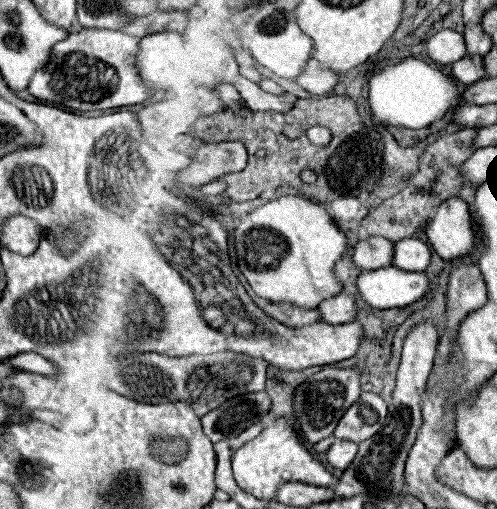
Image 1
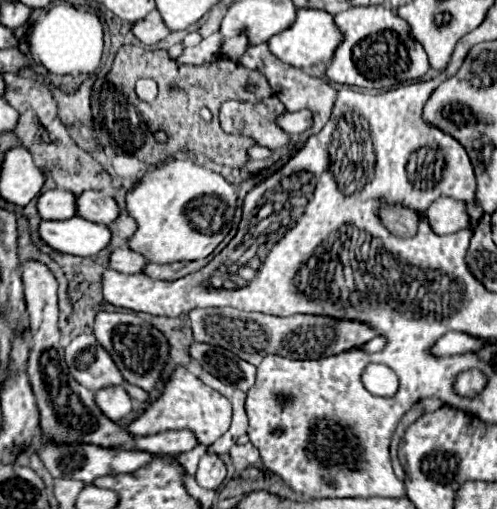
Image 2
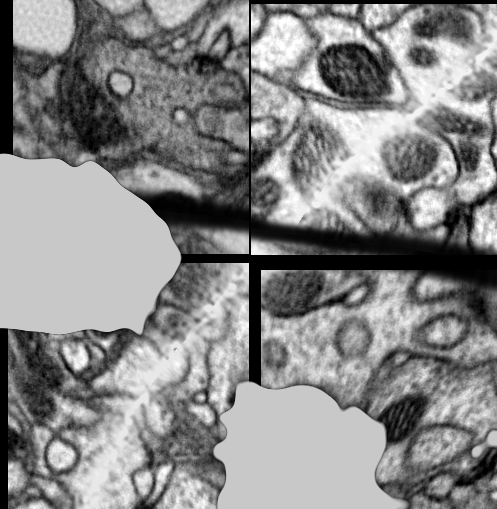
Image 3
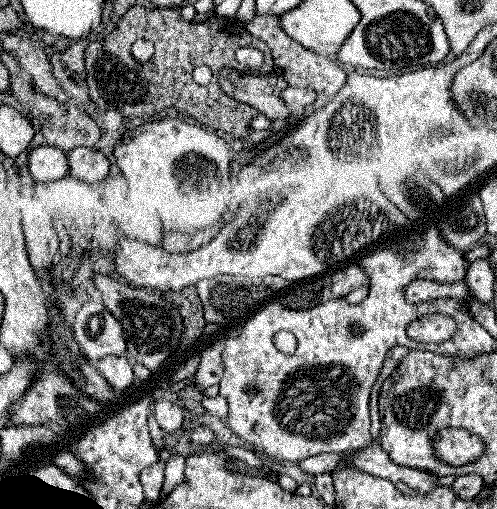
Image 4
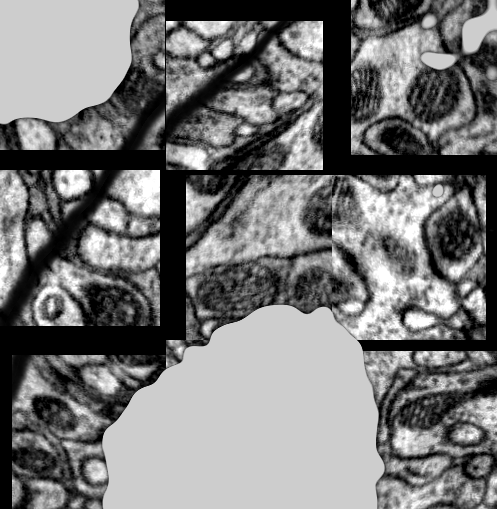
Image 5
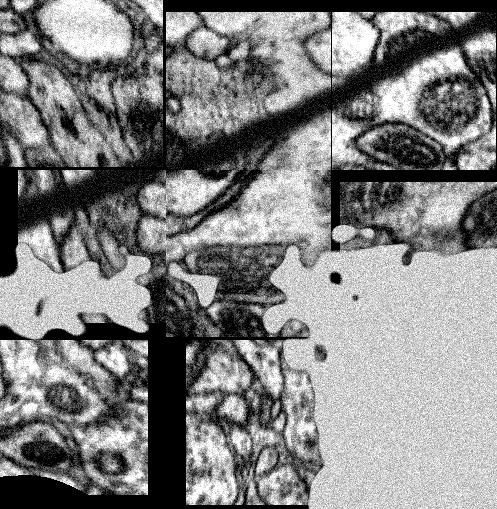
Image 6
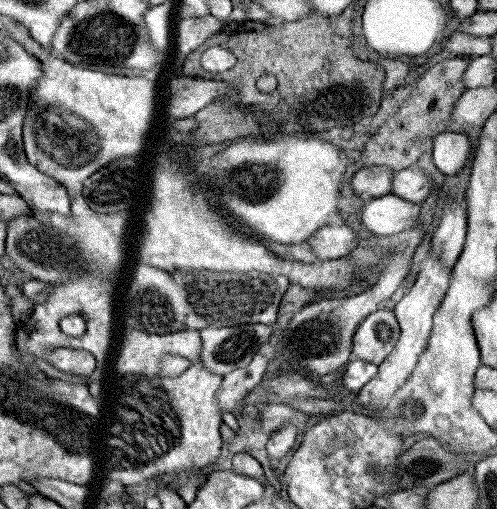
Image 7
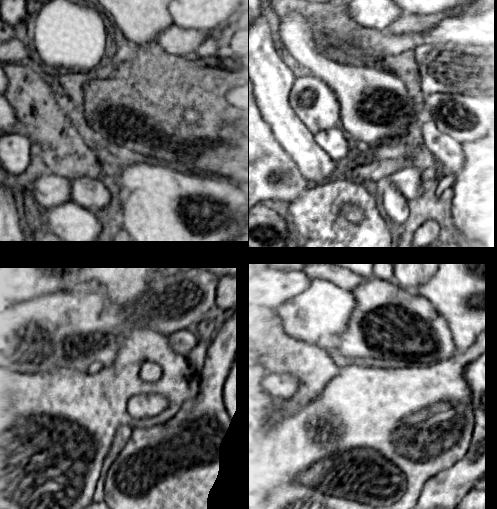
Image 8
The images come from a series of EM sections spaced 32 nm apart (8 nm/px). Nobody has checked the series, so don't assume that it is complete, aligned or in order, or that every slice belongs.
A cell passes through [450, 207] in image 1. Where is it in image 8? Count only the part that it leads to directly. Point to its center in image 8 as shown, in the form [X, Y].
[14, 149]

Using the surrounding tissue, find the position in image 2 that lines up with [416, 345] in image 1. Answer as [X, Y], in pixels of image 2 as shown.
[43, 286]

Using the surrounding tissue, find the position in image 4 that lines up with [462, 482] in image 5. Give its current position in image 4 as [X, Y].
[453, 502]

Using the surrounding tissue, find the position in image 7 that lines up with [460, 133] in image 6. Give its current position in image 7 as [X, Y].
[61, 168]

